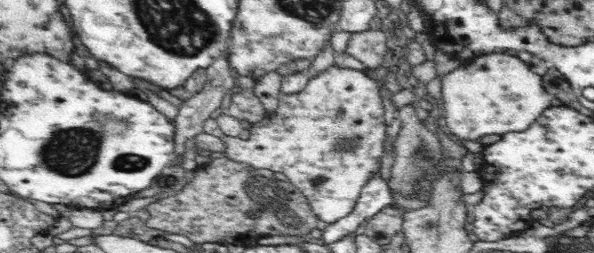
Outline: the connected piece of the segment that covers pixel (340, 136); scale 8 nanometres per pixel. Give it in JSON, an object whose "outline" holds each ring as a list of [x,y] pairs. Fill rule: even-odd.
{"outline":[[[333,65],[323,74],[311,77],[301,91],[280,92],[278,107],[274,112],[267,112],[261,120],[252,123],[247,140],[241,140],[240,137],[231,138],[223,131],[217,132],[215,136],[224,142],[222,154],[227,158],[245,165],[249,164],[256,169],[285,174],[289,185],[303,193],[316,216],[327,224],[333,224],[353,212],[363,187],[379,173],[385,130],[388,128],[383,117],[383,98],[379,88],[377,81],[366,76],[363,71]]]}

